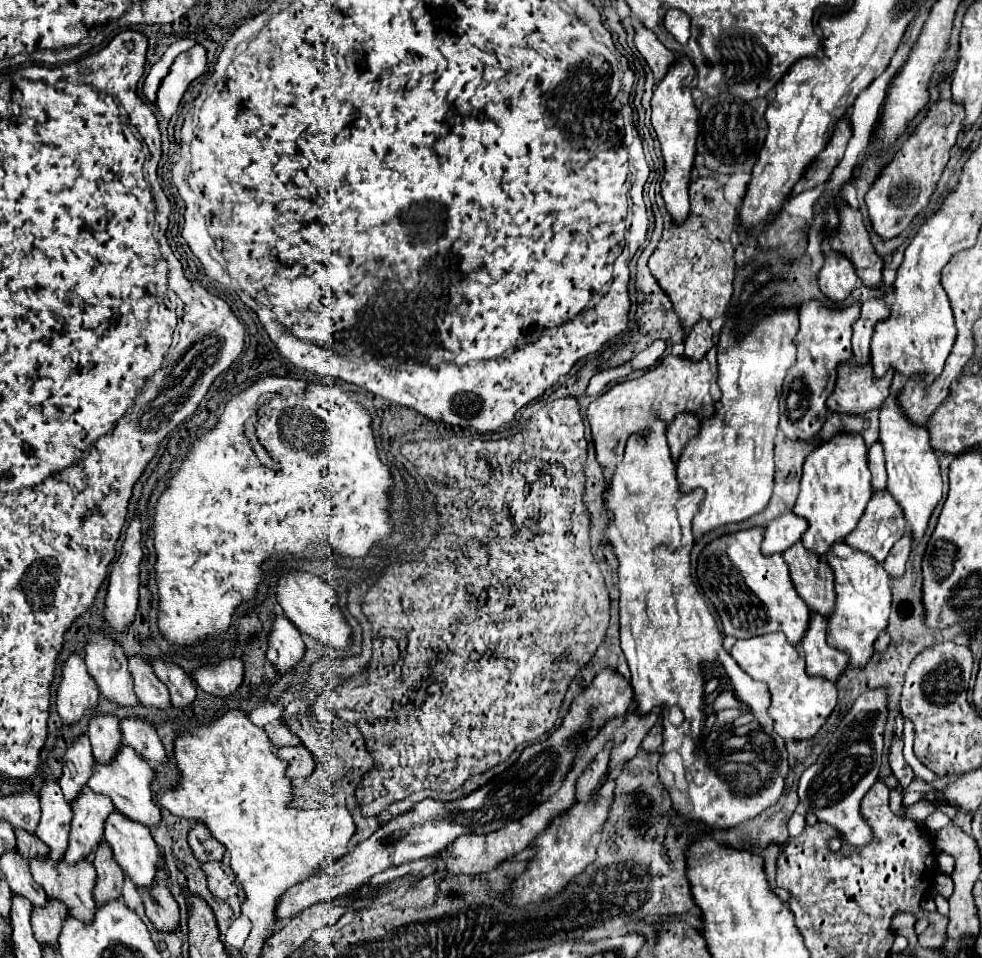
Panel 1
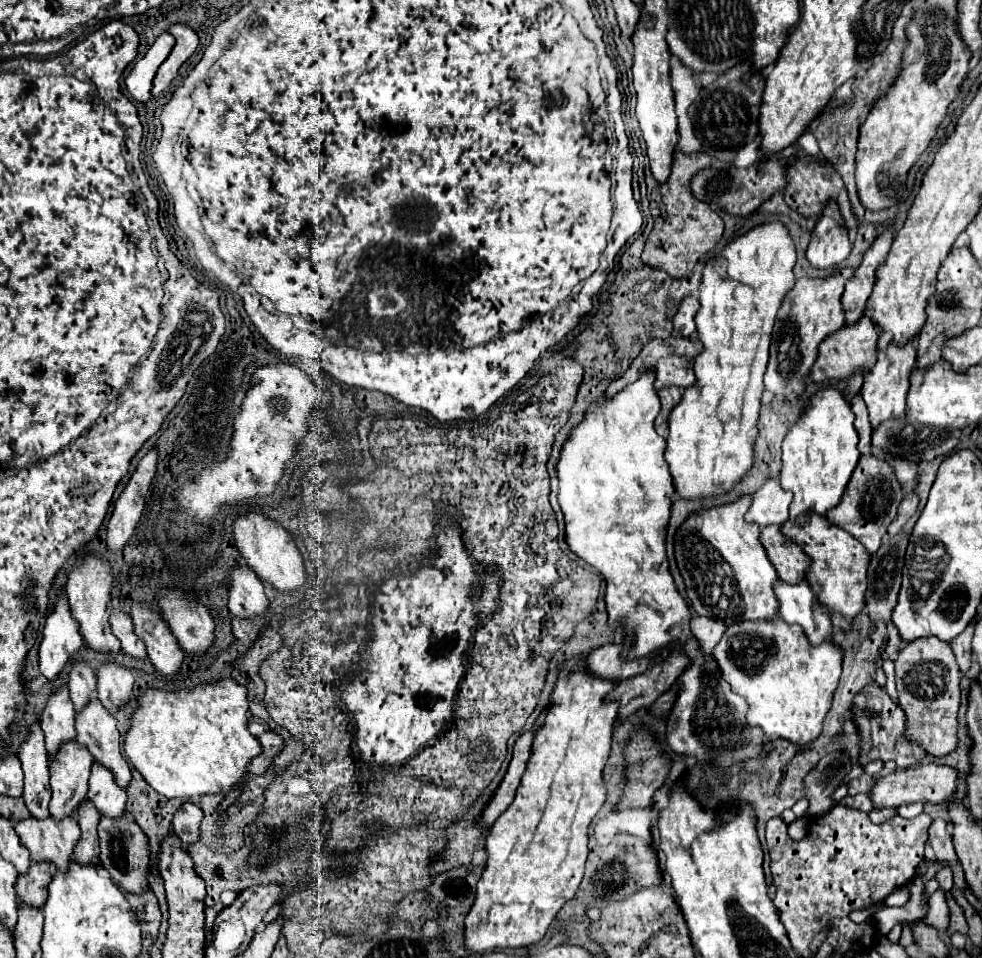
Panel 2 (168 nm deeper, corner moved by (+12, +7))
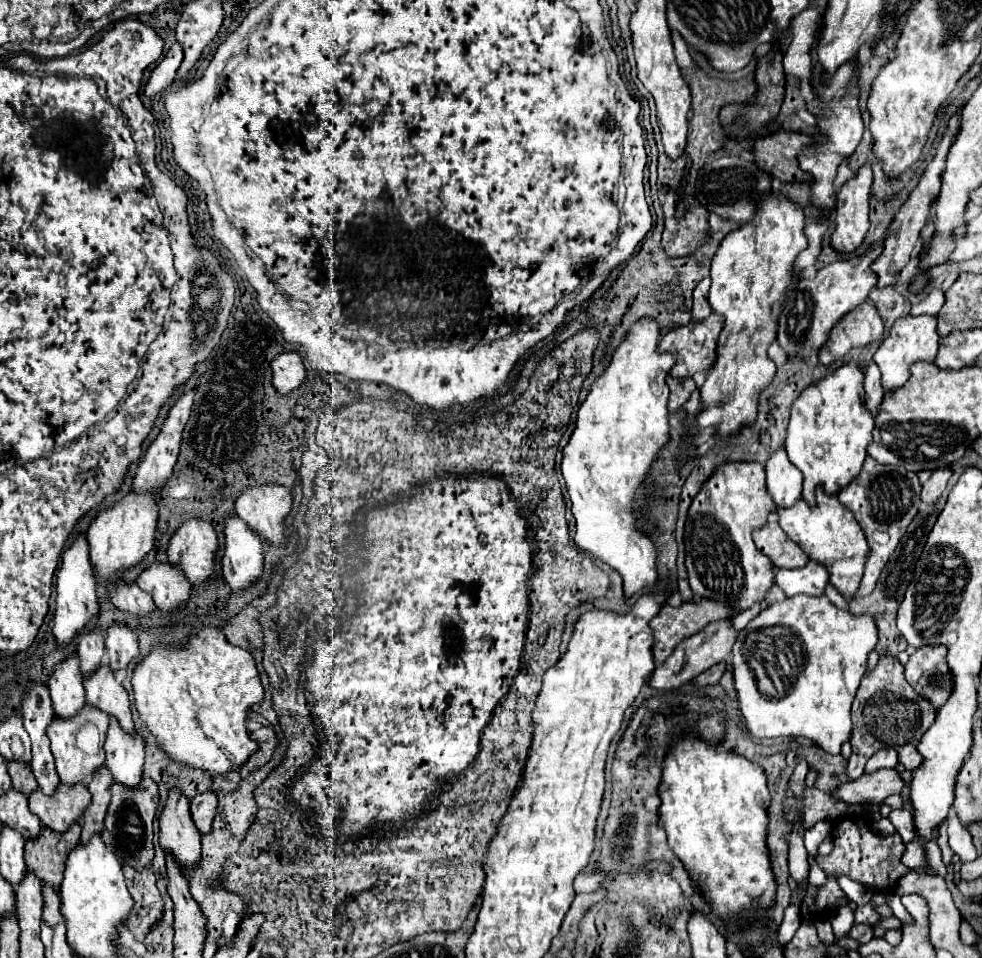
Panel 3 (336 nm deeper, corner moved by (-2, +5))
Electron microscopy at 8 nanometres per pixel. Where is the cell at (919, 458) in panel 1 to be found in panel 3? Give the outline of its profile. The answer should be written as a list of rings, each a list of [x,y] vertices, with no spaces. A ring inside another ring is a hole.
[[[919,315],[919,317],[903,317],[897,319],[889,339],[885,339],[881,343],[881,347],[877,349],[877,353],[873,355],[873,361],[879,365],[881,369],[881,385],[885,389],[885,393],[893,393],[895,389],[903,387],[909,377],[911,371],[909,367],[917,361],[927,361],[933,363],[937,357],[937,347],[939,347],[939,335],[937,335],[937,317],[929,317],[929,315]]]

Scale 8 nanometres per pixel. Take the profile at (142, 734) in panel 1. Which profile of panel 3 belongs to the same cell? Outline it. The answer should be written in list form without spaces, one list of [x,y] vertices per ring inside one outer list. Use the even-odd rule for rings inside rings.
[[[113,625],[107,631],[105,639],[105,649],[107,649],[107,659],[109,667],[117,671],[127,671],[129,663],[135,663],[139,657],[139,647],[137,647],[137,635],[121,625]]]

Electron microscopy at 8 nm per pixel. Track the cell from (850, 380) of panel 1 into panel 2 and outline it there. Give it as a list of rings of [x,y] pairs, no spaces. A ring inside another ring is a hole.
[[[865,315],[857,323],[845,325],[837,333],[825,337],[819,345],[817,361],[811,367],[811,379],[817,381],[817,383],[827,383],[833,377],[839,377],[839,379],[849,377],[857,369],[861,369],[863,373],[869,371],[869,367],[873,367],[873,359],[875,359],[875,353],[877,353],[877,337],[879,335],[877,335],[875,325]]]

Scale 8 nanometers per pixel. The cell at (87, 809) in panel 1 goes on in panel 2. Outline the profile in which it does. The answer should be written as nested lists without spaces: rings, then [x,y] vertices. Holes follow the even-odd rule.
[[[77,739],[63,743],[59,751],[49,757],[49,785],[53,793],[49,811],[55,819],[73,815],[79,803],[85,799],[91,765],[93,755],[85,745],[77,743]]]

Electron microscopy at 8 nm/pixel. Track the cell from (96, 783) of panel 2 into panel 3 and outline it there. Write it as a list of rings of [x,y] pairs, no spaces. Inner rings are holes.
[[[113,719],[109,721],[107,741],[103,749],[107,757],[105,767],[113,775],[113,781],[119,785],[127,785],[129,789],[139,785],[143,775],[143,759],[145,759],[143,739],[137,733],[127,735]]]

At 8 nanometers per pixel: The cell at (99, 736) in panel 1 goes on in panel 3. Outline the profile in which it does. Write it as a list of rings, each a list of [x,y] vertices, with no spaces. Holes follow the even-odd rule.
[[[99,631],[81,635],[79,647],[77,647],[77,655],[79,655],[79,661],[81,661],[83,677],[89,677],[95,669],[99,669],[103,665],[105,637]]]

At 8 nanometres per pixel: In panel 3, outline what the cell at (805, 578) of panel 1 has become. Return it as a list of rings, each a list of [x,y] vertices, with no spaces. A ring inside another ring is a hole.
[[[771,515],[767,525],[755,533],[753,541],[779,569],[801,569],[809,561],[807,553],[783,533],[775,515]]]

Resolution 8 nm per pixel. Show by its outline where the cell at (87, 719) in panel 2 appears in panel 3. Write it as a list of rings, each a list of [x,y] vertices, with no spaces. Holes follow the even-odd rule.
[[[107,665],[99,667],[91,677],[85,679],[85,691],[87,691],[87,705],[103,711],[109,717],[119,719],[121,729],[133,733],[129,695]]]

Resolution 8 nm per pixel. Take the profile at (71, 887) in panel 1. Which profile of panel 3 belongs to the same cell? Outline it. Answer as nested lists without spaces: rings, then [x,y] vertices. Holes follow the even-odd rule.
[[[59,785],[53,797],[43,795],[39,789],[29,797],[29,809],[39,817],[41,825],[65,833],[75,821],[83,823],[83,813],[91,803],[91,793],[83,785],[65,787]]]

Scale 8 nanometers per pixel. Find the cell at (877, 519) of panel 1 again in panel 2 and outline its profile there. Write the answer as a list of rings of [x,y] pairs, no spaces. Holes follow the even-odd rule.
[[[865,455],[859,459],[839,505],[827,511],[827,519],[843,527],[847,533],[851,533],[857,541],[863,543],[869,555],[873,555],[881,545],[881,537],[887,533],[887,527],[897,515],[901,499],[903,499],[903,489],[893,473],[893,467],[877,455]]]

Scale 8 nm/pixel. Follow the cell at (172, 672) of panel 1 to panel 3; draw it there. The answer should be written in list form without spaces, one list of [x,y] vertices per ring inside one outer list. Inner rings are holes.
[[[171,563],[151,565],[139,575],[137,585],[153,597],[157,609],[163,613],[185,609],[191,597],[191,585],[185,581],[183,573]]]

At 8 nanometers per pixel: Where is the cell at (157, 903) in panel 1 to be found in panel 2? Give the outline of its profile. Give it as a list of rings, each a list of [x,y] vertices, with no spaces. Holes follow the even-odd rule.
[[[125,811],[121,817],[111,819],[101,815],[99,821],[99,847],[101,847],[101,865],[109,871],[111,879],[125,887],[131,893],[141,893],[147,889],[147,871],[149,871],[149,843],[141,827],[137,827],[133,815]]]

